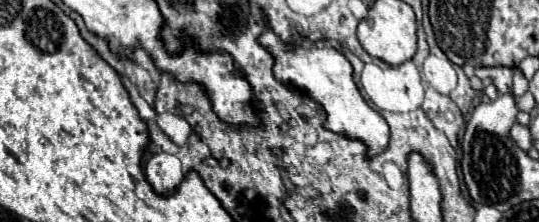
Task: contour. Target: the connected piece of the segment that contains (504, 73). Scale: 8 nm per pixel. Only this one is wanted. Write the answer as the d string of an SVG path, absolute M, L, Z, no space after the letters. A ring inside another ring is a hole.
M481 66L481 68L475 68L475 74L479 78L493 78L493 84L497 86L499 92L505 92L505 90L511 90L511 80L513 80L513 70L511 68L505 68L505 66ZM477 70L483 70L483 72L477 72Z

